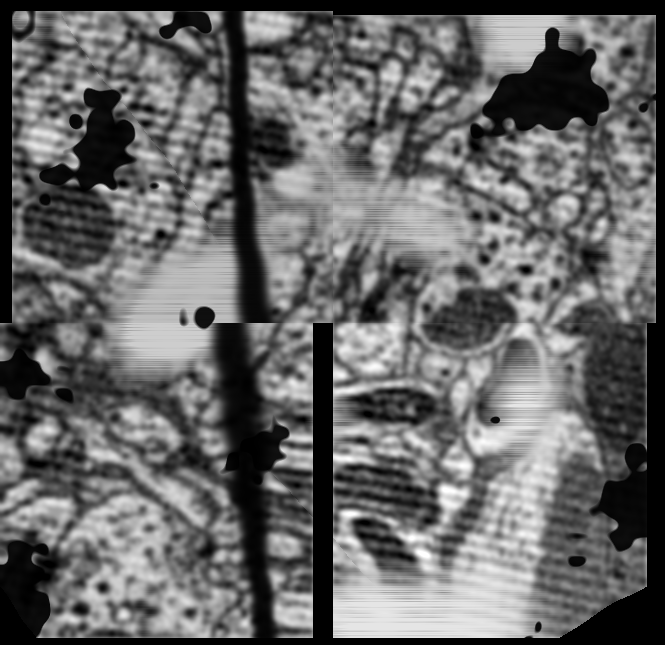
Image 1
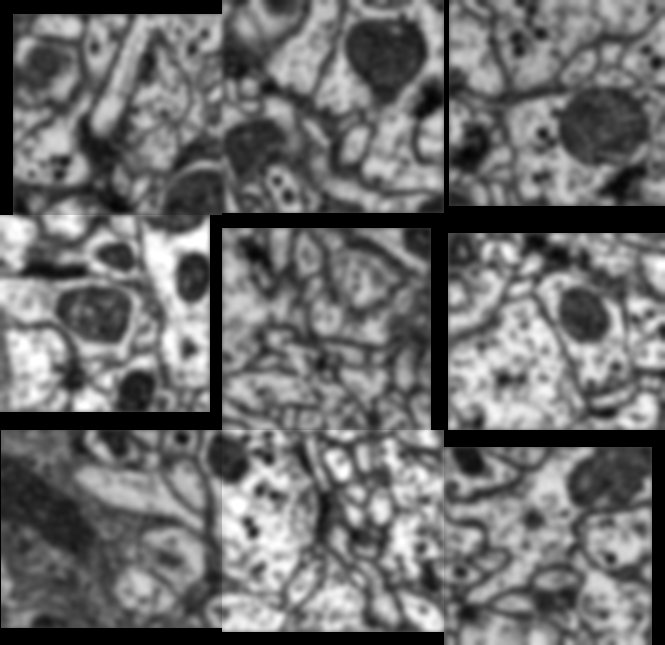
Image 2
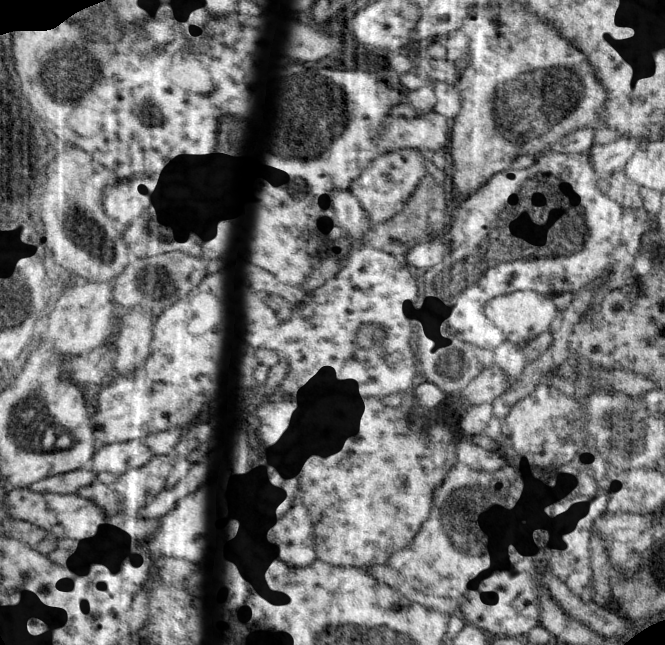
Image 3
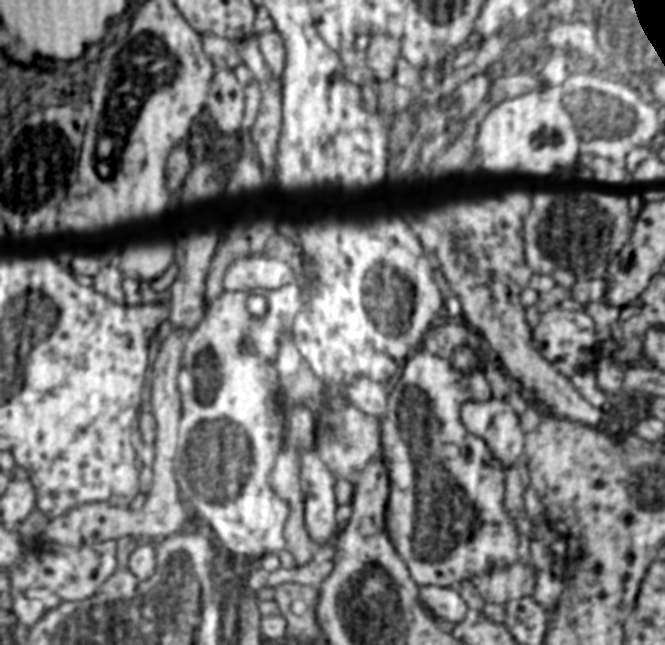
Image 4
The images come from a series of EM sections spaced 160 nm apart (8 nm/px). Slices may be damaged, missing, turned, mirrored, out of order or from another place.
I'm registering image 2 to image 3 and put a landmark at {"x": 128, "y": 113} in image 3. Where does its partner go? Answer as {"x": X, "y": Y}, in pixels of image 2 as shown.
{"x": 19, "y": 373}

